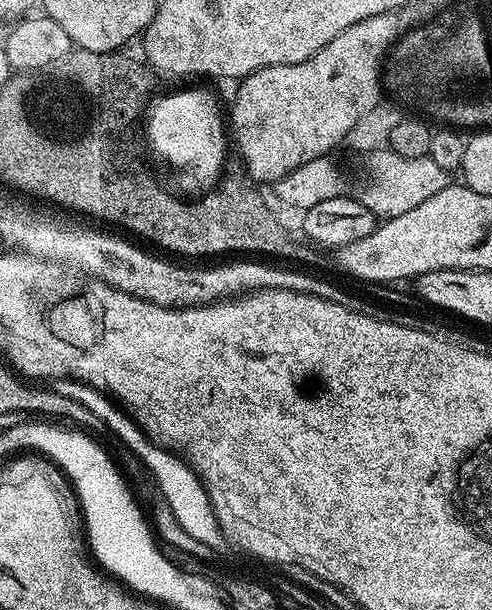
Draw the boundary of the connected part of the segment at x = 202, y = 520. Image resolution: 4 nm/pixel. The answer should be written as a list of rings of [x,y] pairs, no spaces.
[[[57,378],[50,381],[49,388],[65,398],[71,398],[74,402],[81,403],[97,416],[104,429],[108,428],[129,451],[139,455],[140,462],[151,471],[151,476],[155,479],[156,486],[159,487],[158,495],[169,504],[174,517],[190,537],[197,538],[199,542],[211,546],[218,553],[222,553],[226,549],[228,533],[219,529],[219,520],[215,517],[216,505],[203,481],[191,469],[186,460],[152,442],[146,432],[127,415],[126,411],[108,393],[99,392],[96,388],[82,384],[80,380],[70,380],[69,378]]]

